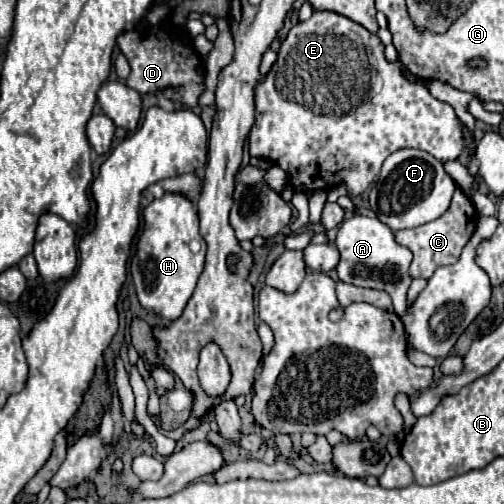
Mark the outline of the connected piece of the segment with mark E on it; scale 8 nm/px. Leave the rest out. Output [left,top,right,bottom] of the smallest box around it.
[249,10,465,198]

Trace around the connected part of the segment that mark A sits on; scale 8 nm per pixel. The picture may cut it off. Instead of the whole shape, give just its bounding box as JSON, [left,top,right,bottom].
[335,214,413,316]

